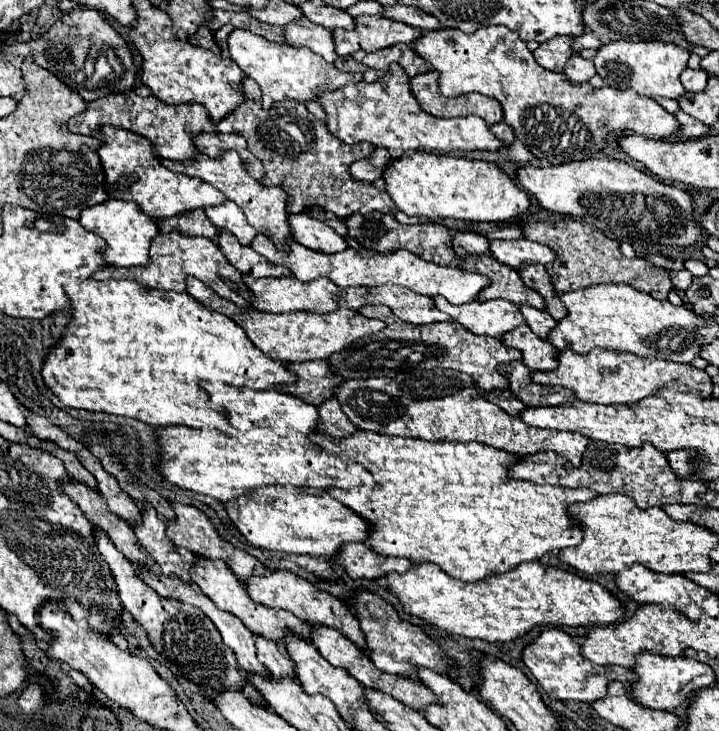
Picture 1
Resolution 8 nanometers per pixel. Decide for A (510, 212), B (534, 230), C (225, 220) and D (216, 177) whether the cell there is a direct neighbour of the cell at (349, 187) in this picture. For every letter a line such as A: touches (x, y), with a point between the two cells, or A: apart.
A: touches (394, 204)
B: apart
C: apart
D: touches (284, 189)

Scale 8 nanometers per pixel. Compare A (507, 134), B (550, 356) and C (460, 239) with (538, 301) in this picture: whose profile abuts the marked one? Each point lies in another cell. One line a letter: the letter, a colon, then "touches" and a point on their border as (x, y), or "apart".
A: apart
B: apart
C: touches (476, 255)

